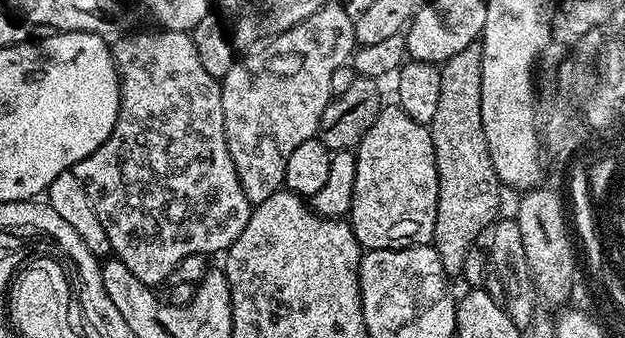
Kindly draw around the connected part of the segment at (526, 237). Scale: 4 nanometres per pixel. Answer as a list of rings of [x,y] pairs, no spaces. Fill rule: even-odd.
[[[547,188],[526,190],[518,197],[521,199],[517,202],[515,219],[523,238],[527,268],[530,270],[530,280],[533,281],[533,293],[536,295],[536,301],[542,307],[545,305],[547,309],[556,311],[570,301],[571,286],[575,282],[574,277],[567,274],[562,265],[557,266],[557,258],[561,250],[572,249],[575,242],[573,238],[569,239],[571,226],[567,221],[566,203],[561,203],[561,198],[555,191],[543,189]],[[565,218],[567,223],[565,223]],[[556,306],[561,307],[556,308]]]

